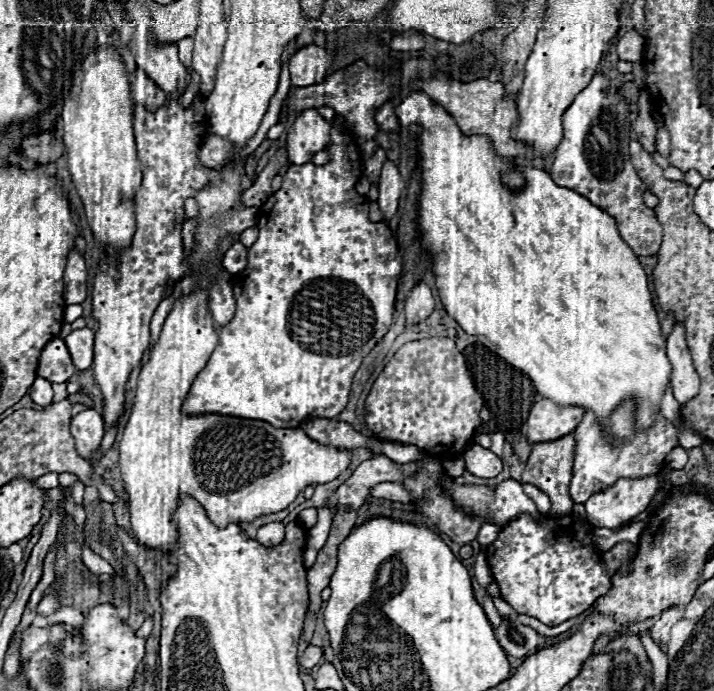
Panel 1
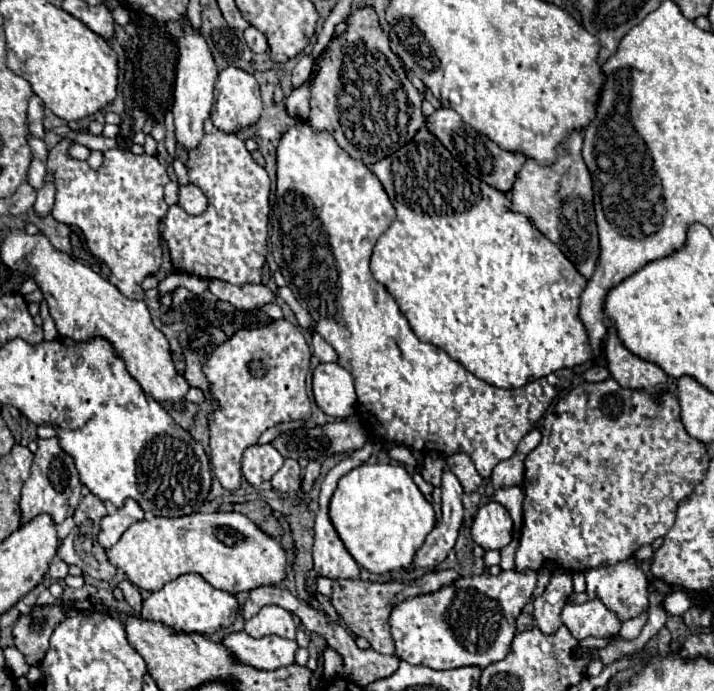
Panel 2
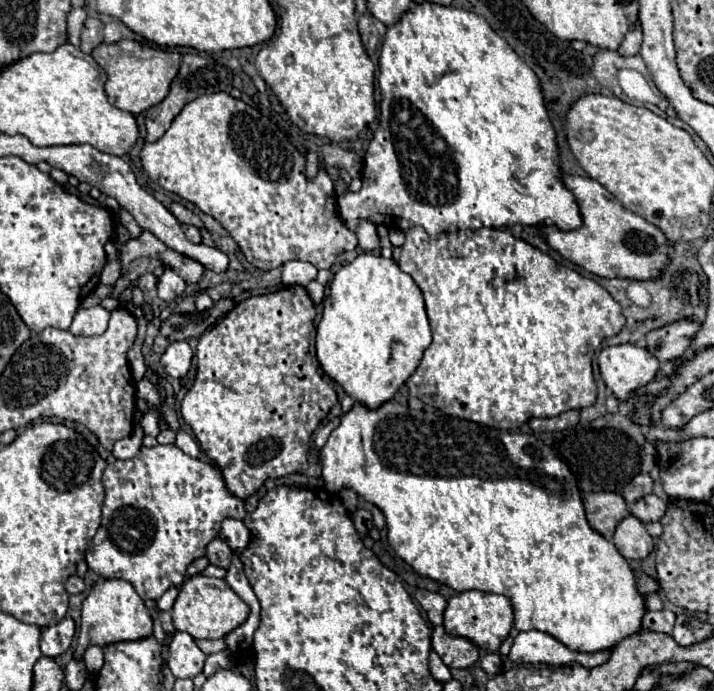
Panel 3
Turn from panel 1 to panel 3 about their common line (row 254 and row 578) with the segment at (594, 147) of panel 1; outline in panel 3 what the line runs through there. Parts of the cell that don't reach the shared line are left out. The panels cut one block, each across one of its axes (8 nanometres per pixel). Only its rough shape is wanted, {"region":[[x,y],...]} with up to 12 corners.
{"region":[[636,572],[636,584],[642,594],[658,590],[654,578]]}

